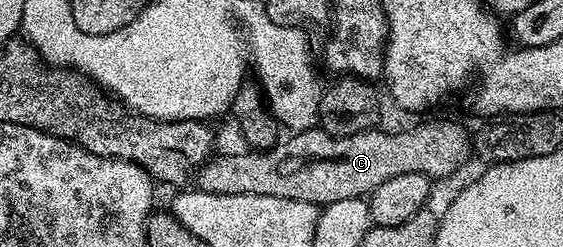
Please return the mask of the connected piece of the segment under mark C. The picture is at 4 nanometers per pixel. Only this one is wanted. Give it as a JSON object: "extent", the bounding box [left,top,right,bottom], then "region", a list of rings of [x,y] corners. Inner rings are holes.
{"extent":[195,122,471,208],"region":[[[425,122],[422,126],[413,126],[410,130],[401,130],[398,134],[388,134],[382,128],[374,128],[371,130],[364,130],[358,134],[351,136],[343,136],[336,138],[327,133],[326,130],[314,128],[312,130],[303,130],[289,136],[289,139],[278,141],[277,145],[272,146],[270,150],[254,150],[252,148],[246,149],[246,154],[221,154],[210,156],[209,159],[197,169],[195,175],[196,189],[207,192],[208,194],[246,194],[247,196],[279,196],[283,200],[295,200],[296,202],[310,202],[315,204],[318,208],[329,206],[333,202],[353,202],[357,198],[364,199],[366,196],[373,193],[375,188],[379,188],[379,184],[383,184],[383,180],[391,180],[391,176],[407,176],[407,172],[415,172],[416,174],[425,174],[431,180],[437,178],[445,178],[448,174],[453,174],[465,161],[468,160],[469,154],[471,158],[471,134],[464,130],[457,122]]]}

